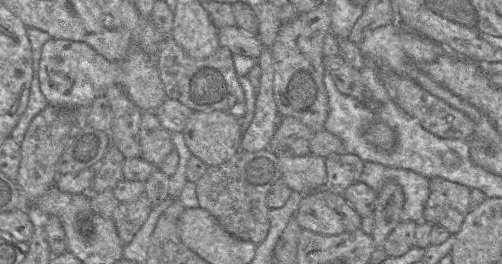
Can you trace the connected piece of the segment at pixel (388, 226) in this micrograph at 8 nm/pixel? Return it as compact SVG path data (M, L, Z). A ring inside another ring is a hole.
M395 181L387 182L377 193L371 236L377 248L381 248L395 226L401 221L404 193Z

